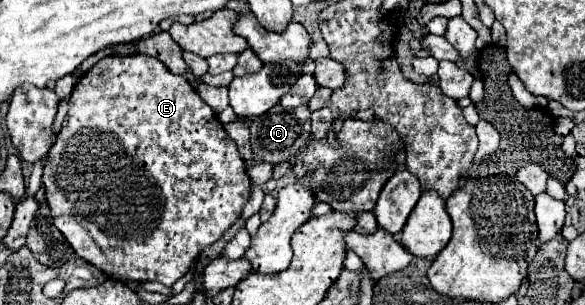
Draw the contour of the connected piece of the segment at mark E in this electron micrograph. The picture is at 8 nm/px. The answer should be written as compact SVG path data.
M140 53L126 55L126 57L110 55L108 59L100 59L88 73L84 73L80 77L80 81L76 83L76 87L70 95L68 113L64 117L56 143L48 151L42 183L46 187L48 207L50 207L54 225L68 239L68 243L72 245L72 249L78 257L82 257L84 261L98 267L110 279L116 279L122 283L126 283L126 281L160 281L166 287L172 287L174 281L178 281L180 277L184 277L190 271L192 263L200 257L200 253L208 245L216 243L224 235L224 231L242 215L242 209L244 209L246 201L250 199L250 179L246 175L244 161L236 149L236 143L226 135L226 131L224 131L220 119L214 115L214 111L200 99L200 95L188 83L186 77L168 73L164 63L160 63L158 59L152 59L150 55L140 55Z

